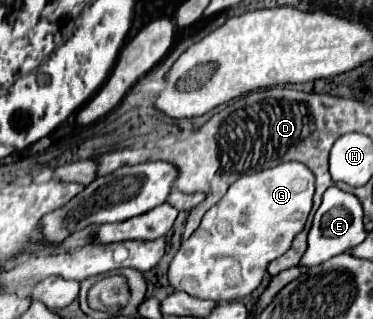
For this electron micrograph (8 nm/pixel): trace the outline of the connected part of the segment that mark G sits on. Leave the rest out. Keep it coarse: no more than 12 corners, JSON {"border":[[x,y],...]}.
{"border":[[297,161],[237,179],[169,265],[171,287],[251,295],[313,207]]}

